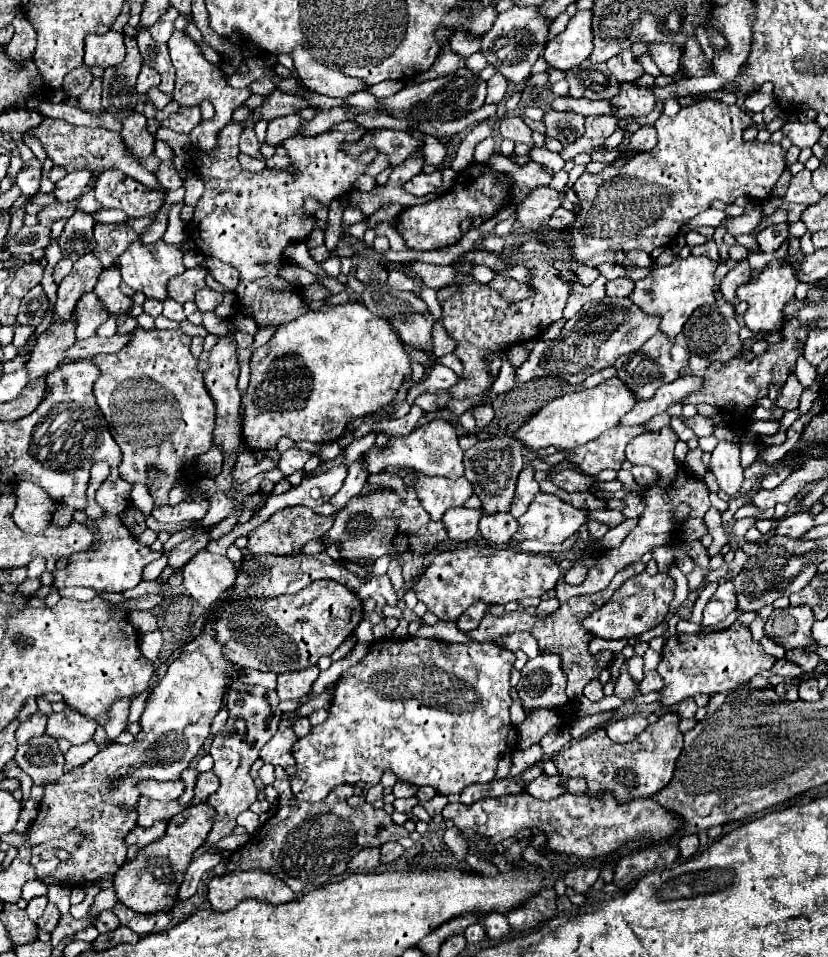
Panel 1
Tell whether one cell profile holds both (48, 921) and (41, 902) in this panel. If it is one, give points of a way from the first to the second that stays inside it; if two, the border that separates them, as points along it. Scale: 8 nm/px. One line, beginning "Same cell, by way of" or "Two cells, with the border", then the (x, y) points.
Two cells, with the border (36, 923), (39, 921), (39, 918), (43, 915), (43, 912), (45, 911), (45, 908), (47, 907), (48, 903)

